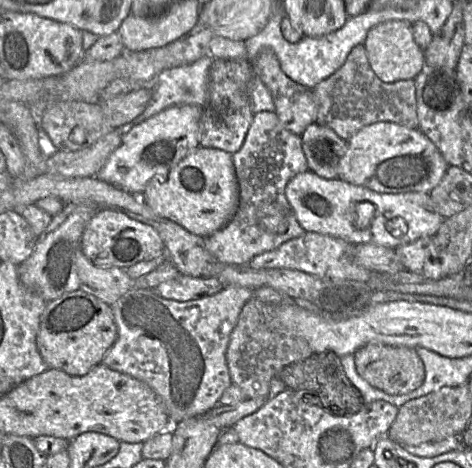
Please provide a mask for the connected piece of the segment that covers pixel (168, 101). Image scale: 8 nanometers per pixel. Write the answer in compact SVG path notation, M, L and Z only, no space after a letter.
M207 54L191 64L161 72L149 83L151 99L144 112L133 121L133 125L172 106L190 104L204 106L208 96L209 70L213 60L214 58Z

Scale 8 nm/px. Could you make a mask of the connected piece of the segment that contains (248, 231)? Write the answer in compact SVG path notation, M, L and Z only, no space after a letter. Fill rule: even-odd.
M273 111L254 113L243 145L232 154L232 159L239 186L237 210L225 226L204 237L204 243L207 251L218 261L247 265L256 255L274 250L284 242L305 233L289 206L285 189L294 176L308 171L309 167L302 150L301 136L285 129ZM273 202L287 212L286 230L282 233L267 232L260 225L259 207Z

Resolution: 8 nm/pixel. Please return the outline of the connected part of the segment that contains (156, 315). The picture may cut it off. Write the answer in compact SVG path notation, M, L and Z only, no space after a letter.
M223 287L214 295L185 302L165 299L152 289L129 291L111 306L117 326L117 339L101 363L112 370L128 374L153 389L163 401L171 423L200 417L219 404L223 392L232 385L226 351L239 313L252 298L252 291L244 287Z

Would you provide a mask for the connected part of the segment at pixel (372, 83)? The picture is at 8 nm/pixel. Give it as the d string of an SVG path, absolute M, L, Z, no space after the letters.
M363 44L356 45L345 63L330 77L312 88L317 104L315 123L331 128L348 141L364 126L376 122L393 122L406 128L418 128L414 79L386 83L372 70Z

